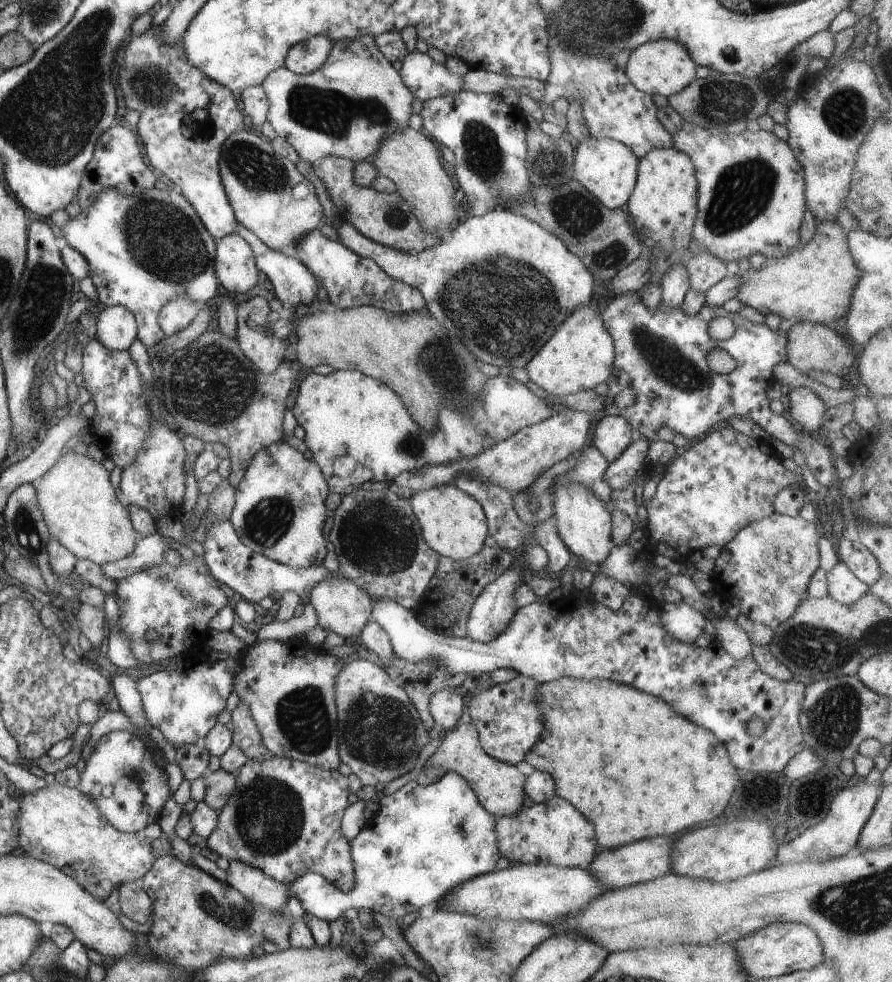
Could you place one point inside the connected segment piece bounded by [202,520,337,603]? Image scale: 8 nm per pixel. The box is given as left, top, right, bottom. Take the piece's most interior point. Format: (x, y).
(251, 575)

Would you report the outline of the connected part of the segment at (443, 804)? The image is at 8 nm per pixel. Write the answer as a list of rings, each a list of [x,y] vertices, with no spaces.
[[[446,772],[438,781],[428,785],[408,781],[392,794],[381,796],[379,805],[373,818],[365,823],[355,838],[349,840],[354,882],[347,892],[341,892],[317,873],[305,873],[288,885],[289,893],[301,901],[305,913],[331,922],[348,908],[367,908],[386,914],[383,908],[387,911],[387,908],[397,906],[401,908],[402,917],[429,902],[439,902],[449,889],[459,886],[460,882],[491,872],[500,857],[494,829],[495,817],[481,806],[469,784],[456,772]]]

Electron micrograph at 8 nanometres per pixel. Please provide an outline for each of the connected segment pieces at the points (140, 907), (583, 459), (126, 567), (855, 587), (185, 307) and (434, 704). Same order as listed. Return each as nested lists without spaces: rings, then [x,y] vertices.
[[[124,882],[117,890],[121,913],[137,923],[144,923],[150,915],[152,902],[139,886],[139,882]]]
[[[583,447],[583,454],[577,460],[573,468],[567,472],[557,475],[549,486],[552,496],[557,487],[564,487],[571,483],[580,484],[590,495],[595,495],[604,503],[609,501],[611,489],[603,480],[603,473],[609,464],[607,459],[594,447]]]
[[[153,532],[146,537],[138,537],[133,550],[123,558],[100,565],[104,577],[113,582],[136,573],[142,568],[157,566],[163,562],[163,552],[170,549],[160,534]]]
[[[838,562],[826,572],[828,595],[841,604],[851,604],[868,592],[868,586],[861,582],[845,563]]]
[[[177,295],[167,301],[157,315],[157,324],[163,336],[182,331],[195,318],[200,306],[185,295]]]
[[[443,688],[435,691],[428,700],[428,709],[434,722],[442,726],[444,733],[458,724],[459,716],[463,714],[461,708],[465,699],[457,695],[452,689]]]

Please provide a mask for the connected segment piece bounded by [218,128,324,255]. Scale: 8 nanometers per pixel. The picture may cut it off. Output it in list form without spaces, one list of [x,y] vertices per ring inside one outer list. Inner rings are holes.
[[[248,129],[231,133],[222,143],[218,158],[218,173],[235,220],[253,232],[267,248],[292,255],[294,246],[323,220],[323,208],[313,191],[295,166],[275,154],[271,144]],[[298,182],[306,184],[308,194],[301,199],[293,197],[291,188]]]

